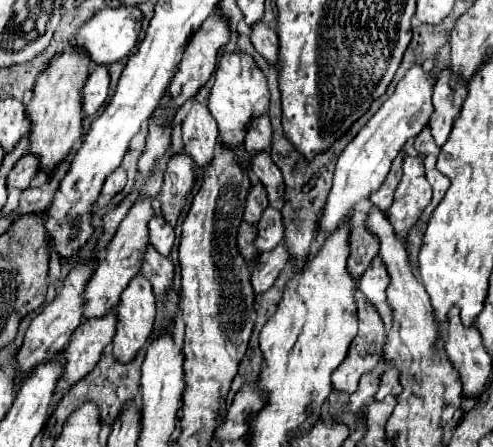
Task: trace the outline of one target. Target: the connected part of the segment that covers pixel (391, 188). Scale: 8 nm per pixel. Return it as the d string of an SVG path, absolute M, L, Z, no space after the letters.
M401 150L399 156L393 160L391 172L387 174L387 178L385 178L383 186L379 188L379 192L373 192L371 198L369 198L369 200L371 200L377 208L381 208L383 212L387 212L389 206L391 206L391 202L393 202L395 188L397 188L397 184L399 184L399 180L401 180L401 164L403 164L403 158L405 158L405 150Z

